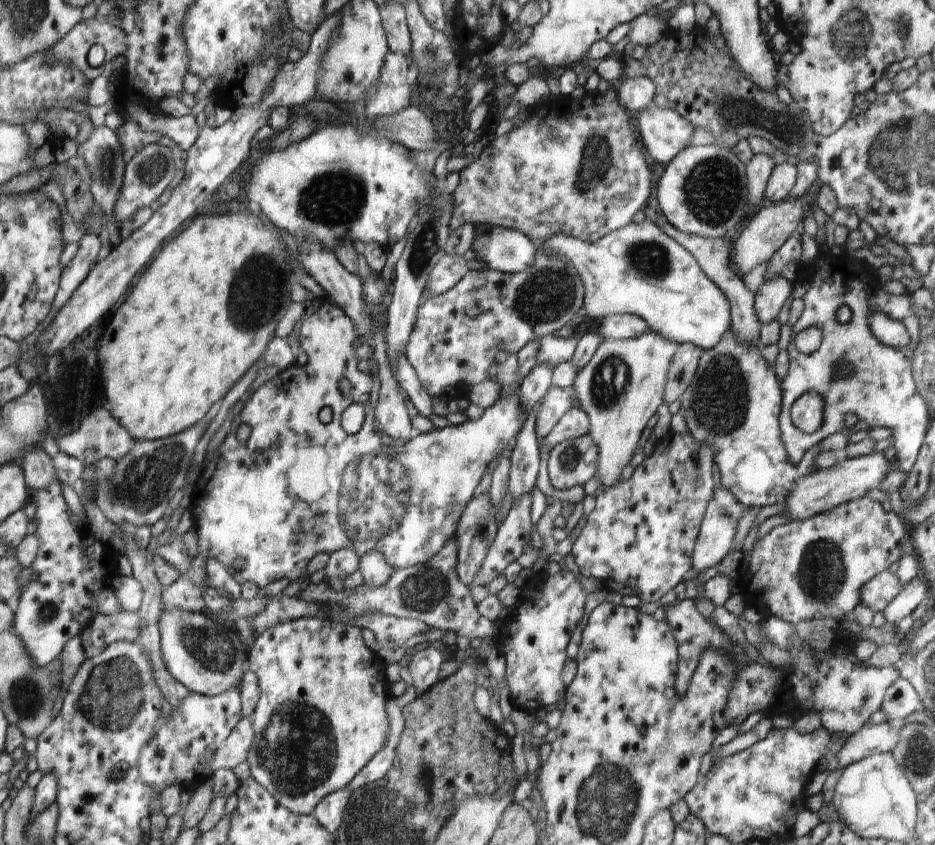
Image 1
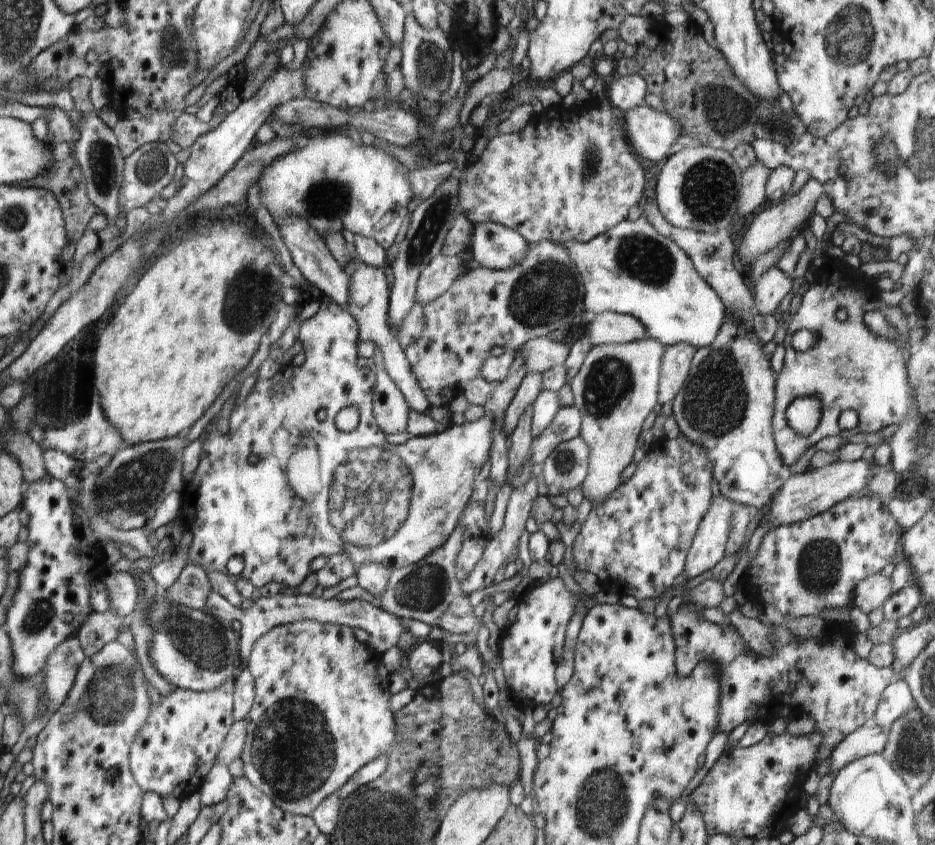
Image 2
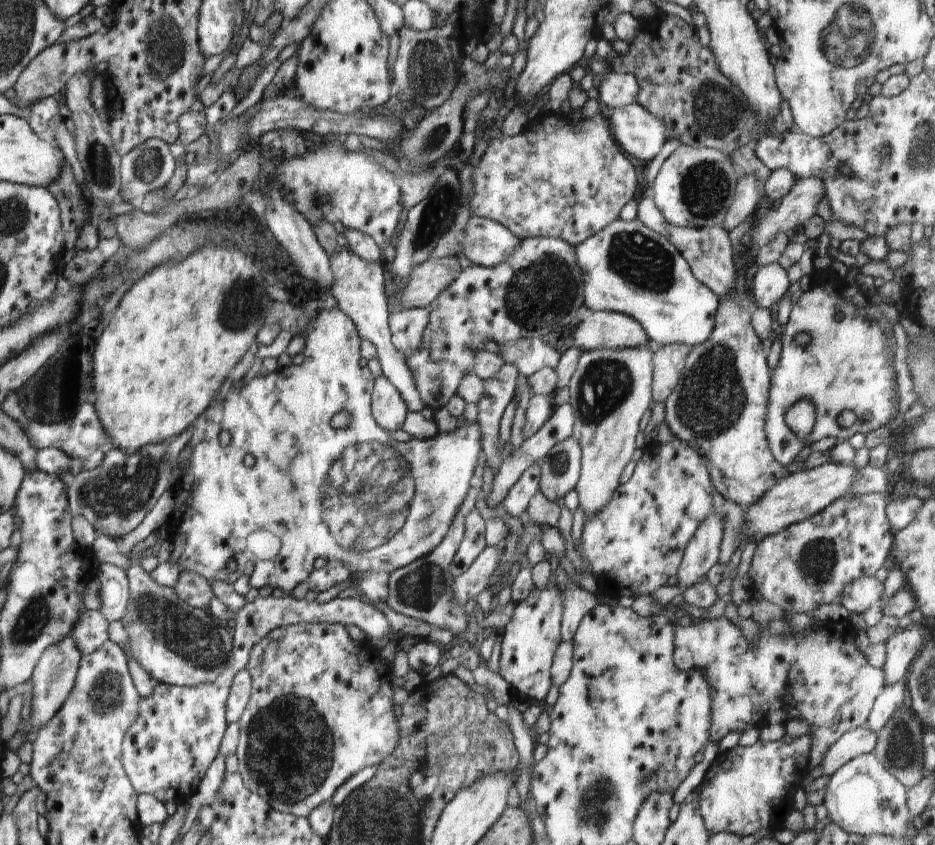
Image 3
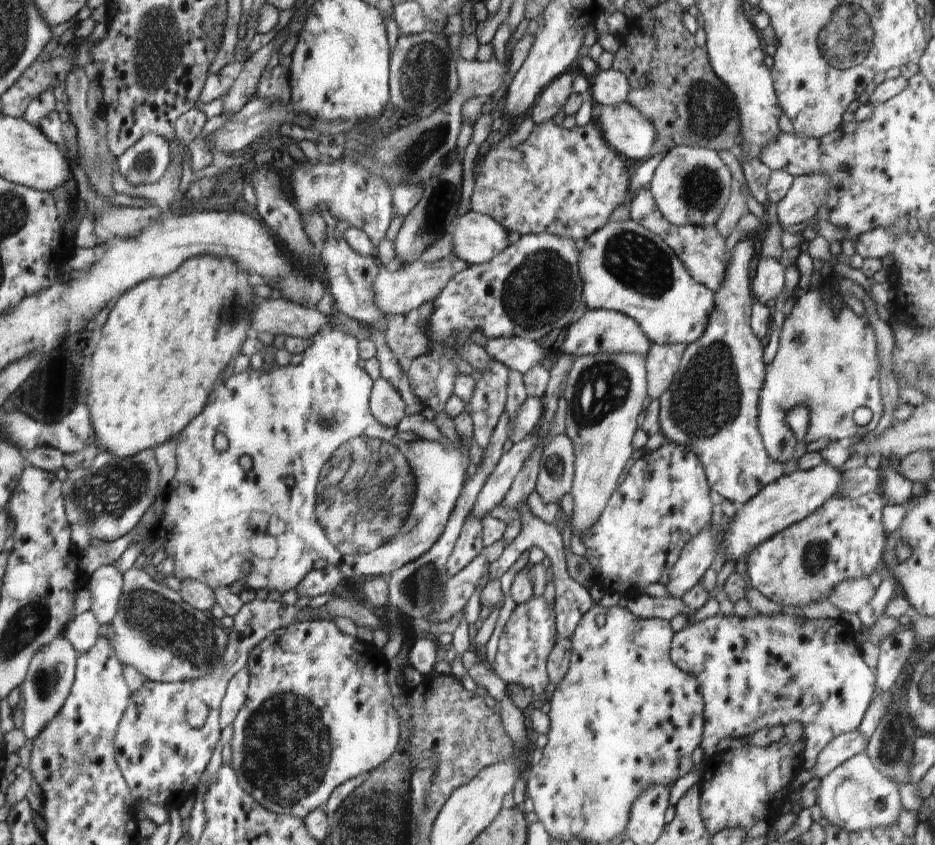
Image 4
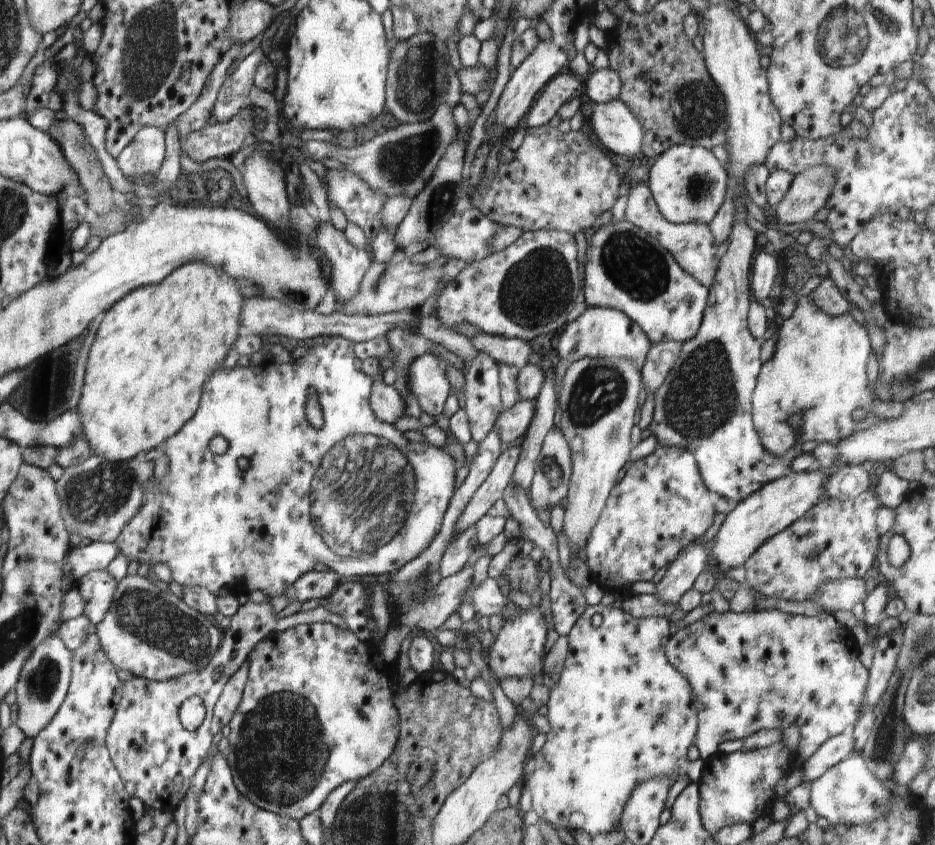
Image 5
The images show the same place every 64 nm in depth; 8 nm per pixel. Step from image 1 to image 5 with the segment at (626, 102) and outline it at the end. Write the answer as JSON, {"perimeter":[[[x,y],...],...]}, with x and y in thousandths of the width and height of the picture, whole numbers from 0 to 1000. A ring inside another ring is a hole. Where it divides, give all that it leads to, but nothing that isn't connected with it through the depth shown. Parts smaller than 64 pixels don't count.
{"perimeter":[[[650,79],[635,82],[628,93],[622,93],[626,104],[626,116],[636,122],[647,122],[662,116],[664,95]]]}

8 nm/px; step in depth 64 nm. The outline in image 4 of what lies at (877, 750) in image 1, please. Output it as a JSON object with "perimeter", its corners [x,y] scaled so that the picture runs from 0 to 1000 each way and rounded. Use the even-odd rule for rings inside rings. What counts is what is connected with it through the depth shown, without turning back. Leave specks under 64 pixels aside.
{"perimeter":[[[917,867],[893,871],[882,885],[873,893],[872,905],[867,911],[870,921],[881,921],[892,909],[898,907],[905,898],[918,891],[924,891],[929,875],[921,873]]]}

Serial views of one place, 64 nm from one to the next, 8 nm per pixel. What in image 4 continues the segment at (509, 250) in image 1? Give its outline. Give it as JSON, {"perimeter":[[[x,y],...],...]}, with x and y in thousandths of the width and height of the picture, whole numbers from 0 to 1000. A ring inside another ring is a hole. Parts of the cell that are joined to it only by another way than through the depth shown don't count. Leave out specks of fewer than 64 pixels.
{"perimeter":[[[502,249],[498,253],[488,256],[482,265],[475,272],[475,277],[483,282],[483,299],[488,305],[497,308],[502,314],[522,310],[529,301],[537,298],[544,290],[542,272],[527,258]]]}

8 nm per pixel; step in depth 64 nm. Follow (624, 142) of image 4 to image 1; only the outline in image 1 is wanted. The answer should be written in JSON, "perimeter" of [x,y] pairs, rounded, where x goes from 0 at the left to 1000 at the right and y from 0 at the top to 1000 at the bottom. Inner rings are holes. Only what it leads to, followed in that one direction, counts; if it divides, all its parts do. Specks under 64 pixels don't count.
{"perimeter":[[[695,123],[693,128],[689,128],[679,137],[680,154],[684,159],[684,168],[687,168],[695,191],[699,187],[702,192],[714,195],[727,182],[728,178],[738,173],[739,162],[743,154],[740,151],[740,147],[736,147],[736,142],[732,137],[727,137],[723,130],[702,128],[699,123]]]}

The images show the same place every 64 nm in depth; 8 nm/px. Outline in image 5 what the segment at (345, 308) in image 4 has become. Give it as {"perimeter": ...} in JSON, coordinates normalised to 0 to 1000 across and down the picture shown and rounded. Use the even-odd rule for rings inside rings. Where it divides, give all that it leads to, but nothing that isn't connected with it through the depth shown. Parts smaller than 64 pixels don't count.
{"perimeter":[[[342,262],[335,288],[338,301],[350,303],[355,314],[353,341],[357,343],[358,355],[369,359],[383,346],[399,309],[397,301],[379,291],[353,262]]]}

